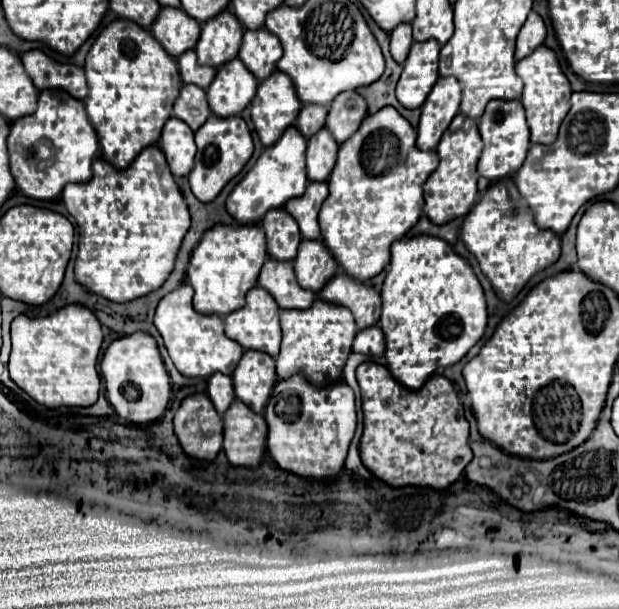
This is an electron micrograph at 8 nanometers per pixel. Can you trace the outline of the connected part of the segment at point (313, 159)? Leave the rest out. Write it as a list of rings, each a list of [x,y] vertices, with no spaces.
[[[323,127],[307,141],[307,177],[309,181],[327,181],[337,161],[337,141]]]

